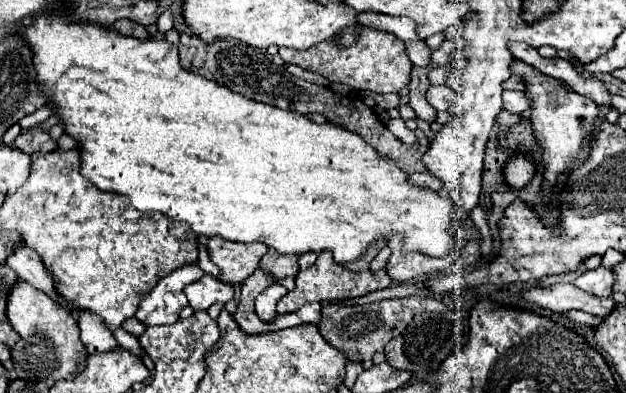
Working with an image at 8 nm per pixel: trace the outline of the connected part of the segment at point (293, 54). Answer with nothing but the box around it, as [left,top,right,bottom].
[278,26,412,94]

